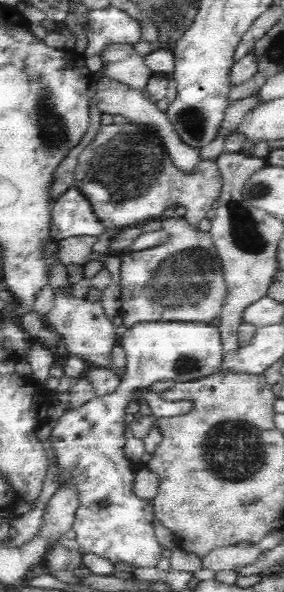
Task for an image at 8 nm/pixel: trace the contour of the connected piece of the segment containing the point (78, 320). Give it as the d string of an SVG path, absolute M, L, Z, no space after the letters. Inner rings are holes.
M72 284L61 287L54 292L54 306L50 311L42 315L45 326L56 332L61 340L61 345L65 346L66 352L70 355L78 356L89 364L96 364L97 367L107 368L111 366L113 358L113 346L119 341L119 336L115 333L112 318L105 315L105 310L100 301L91 301L81 297L75 297L71 293Z

